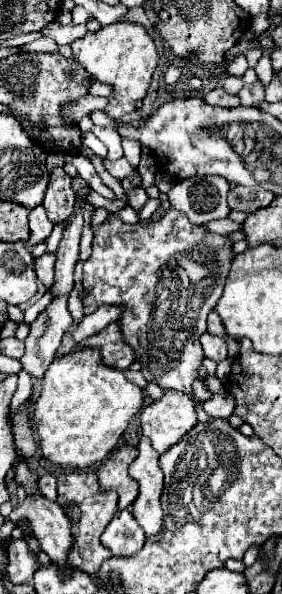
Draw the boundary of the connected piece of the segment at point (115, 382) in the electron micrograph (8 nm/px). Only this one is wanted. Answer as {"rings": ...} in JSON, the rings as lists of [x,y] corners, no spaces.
{"rings":[[[75,348],[73,352],[55,358],[45,376],[43,390],[35,408],[35,430],[43,456],[59,466],[85,470],[95,462],[105,460],[117,446],[121,434],[127,430],[129,420],[143,408],[143,390],[125,378],[125,372],[105,366],[99,348]]]}

